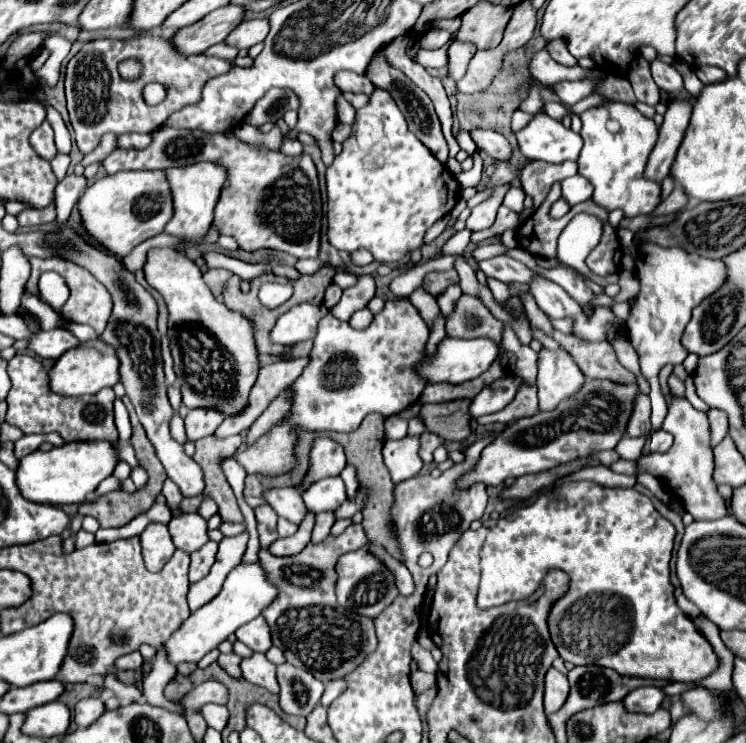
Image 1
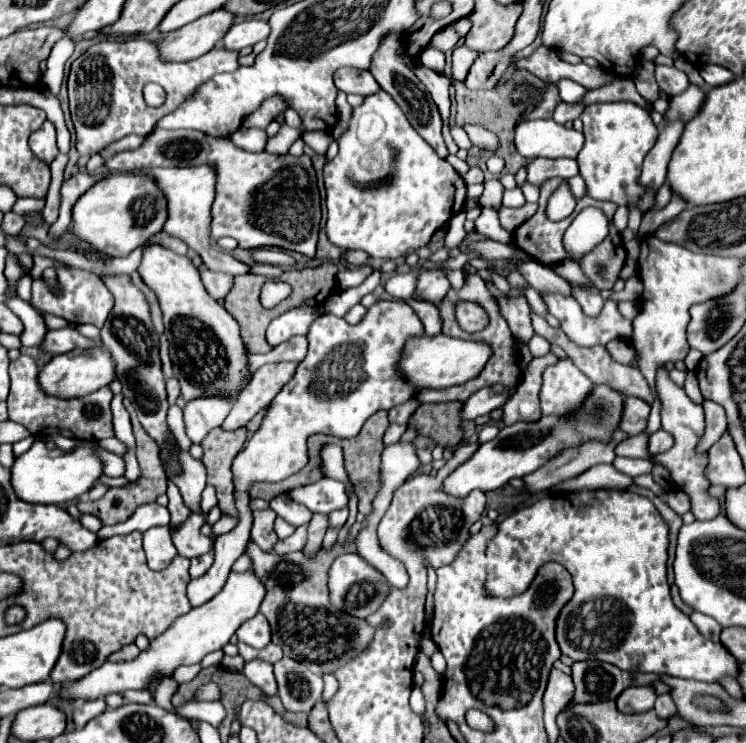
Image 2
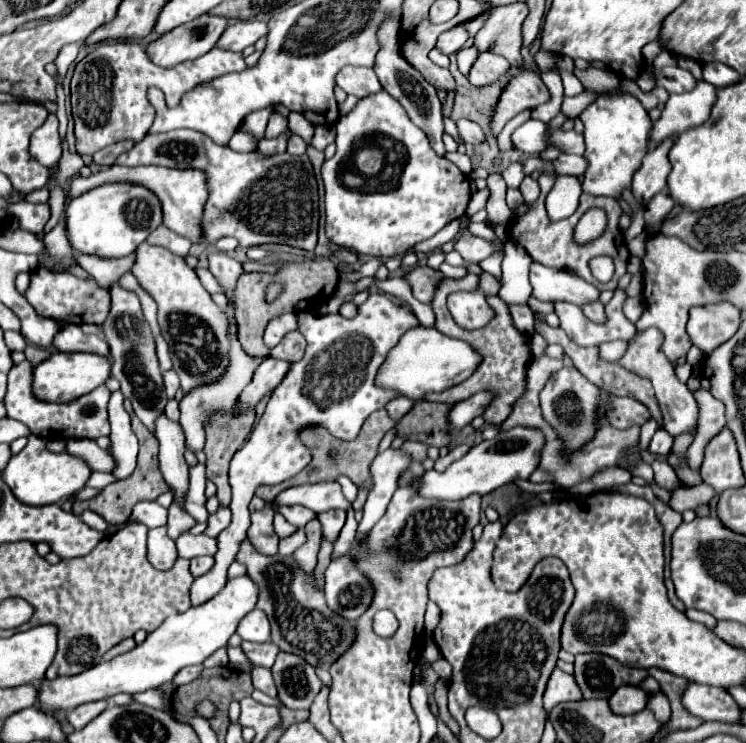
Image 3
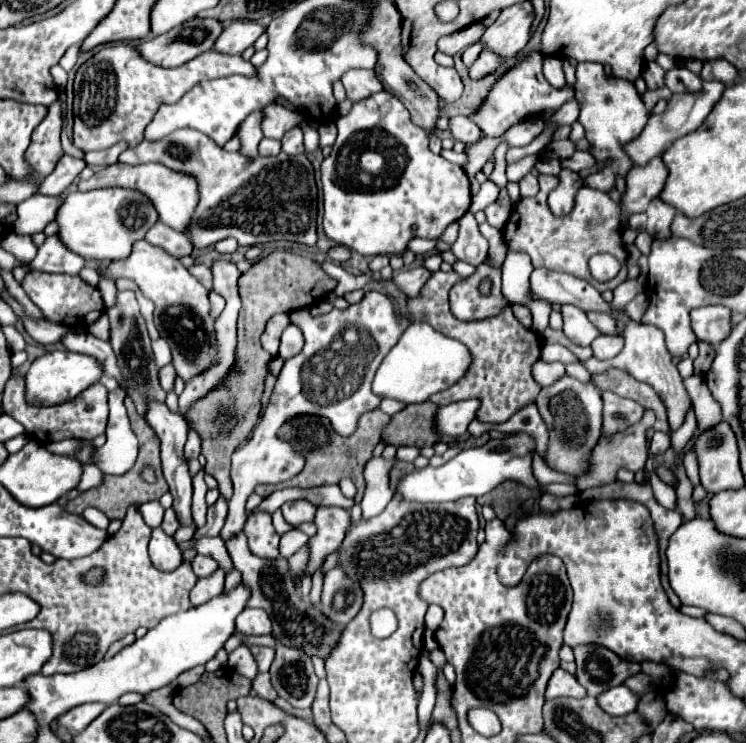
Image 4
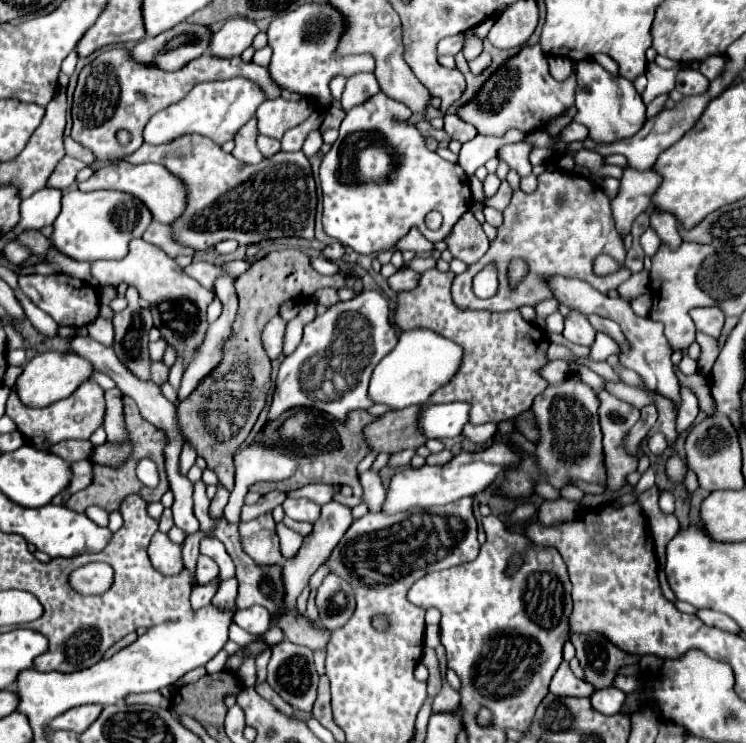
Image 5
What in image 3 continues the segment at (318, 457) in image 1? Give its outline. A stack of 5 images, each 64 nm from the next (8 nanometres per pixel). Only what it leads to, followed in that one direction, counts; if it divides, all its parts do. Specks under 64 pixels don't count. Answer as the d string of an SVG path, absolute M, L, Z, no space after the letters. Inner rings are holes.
M344 475L340 476L337 481L341 485L342 492L345 498L351 503L354 502L357 497L358 487Z

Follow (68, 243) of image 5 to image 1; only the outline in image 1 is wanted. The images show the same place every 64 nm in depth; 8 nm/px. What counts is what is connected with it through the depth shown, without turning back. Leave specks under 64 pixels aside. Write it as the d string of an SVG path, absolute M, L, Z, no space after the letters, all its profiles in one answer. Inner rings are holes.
M164 170L152 172L116 172L112 176L104 176L86 188L82 198L78 200L78 212L86 232L100 242L112 254L124 258L136 244L160 234L166 222L172 218L172 196L168 192L168 182L164 180Z

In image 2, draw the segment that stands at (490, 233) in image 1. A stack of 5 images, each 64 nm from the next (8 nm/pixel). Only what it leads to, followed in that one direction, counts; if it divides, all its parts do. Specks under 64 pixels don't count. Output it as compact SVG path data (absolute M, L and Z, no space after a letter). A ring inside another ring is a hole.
M526 202L522 207L516 209L502 207L498 212L498 217L502 227L513 232L520 224L533 216L537 209L537 203Z

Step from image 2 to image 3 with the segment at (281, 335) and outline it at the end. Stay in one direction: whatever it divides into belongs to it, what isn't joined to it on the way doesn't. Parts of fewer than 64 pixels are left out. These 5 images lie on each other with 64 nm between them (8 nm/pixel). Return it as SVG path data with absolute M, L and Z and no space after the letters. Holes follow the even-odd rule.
M282 314L278 318L272 318L266 332L264 332L264 344L272 350L274 346L280 344L282 336L290 330L296 330L296 314Z

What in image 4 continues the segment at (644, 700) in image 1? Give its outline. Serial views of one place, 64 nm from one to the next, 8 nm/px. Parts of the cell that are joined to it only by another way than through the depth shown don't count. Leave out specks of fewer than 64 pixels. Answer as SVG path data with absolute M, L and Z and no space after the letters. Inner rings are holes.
M616 686L598 696L598 706L610 716L622 716L636 710L638 696L632 694L626 686Z

